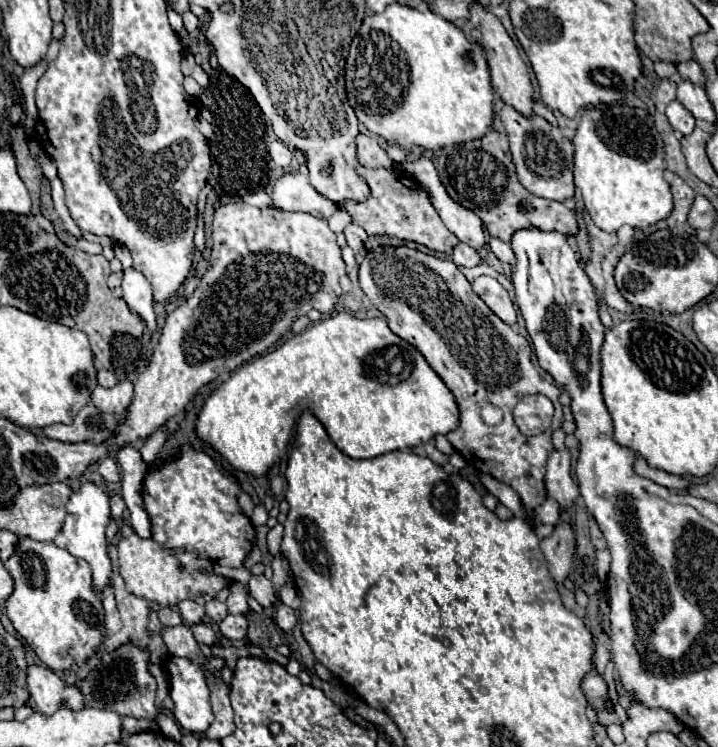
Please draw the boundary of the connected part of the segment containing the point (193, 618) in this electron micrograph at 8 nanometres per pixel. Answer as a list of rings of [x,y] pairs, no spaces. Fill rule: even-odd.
[[[180,601],[180,603],[178,603],[178,611],[180,611],[180,615],[184,617],[184,621],[188,621],[190,625],[200,623],[202,617],[206,615],[204,607],[198,605],[198,603],[194,603],[194,601]]]

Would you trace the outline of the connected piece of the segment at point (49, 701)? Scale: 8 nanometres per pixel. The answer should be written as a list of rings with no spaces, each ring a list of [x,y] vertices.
[[[42,665],[28,667],[28,689],[34,701],[34,709],[42,715],[52,715],[58,709],[82,709],[84,695],[76,685],[62,681],[54,671]]]

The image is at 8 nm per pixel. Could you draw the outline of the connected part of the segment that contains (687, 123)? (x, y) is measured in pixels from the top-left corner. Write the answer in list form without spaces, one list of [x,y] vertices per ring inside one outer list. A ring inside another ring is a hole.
[[[672,101],[668,107],[666,107],[666,115],[668,115],[668,121],[670,125],[680,131],[682,135],[690,135],[694,131],[694,117],[688,109],[682,107],[682,103],[678,101]]]

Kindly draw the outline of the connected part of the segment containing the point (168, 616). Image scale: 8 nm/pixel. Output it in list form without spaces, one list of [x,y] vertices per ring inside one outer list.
[[[162,607],[162,609],[158,611],[158,619],[160,619],[160,623],[162,623],[164,627],[182,625],[182,619],[180,619],[178,611],[176,611],[176,609],[172,609],[172,607]]]

